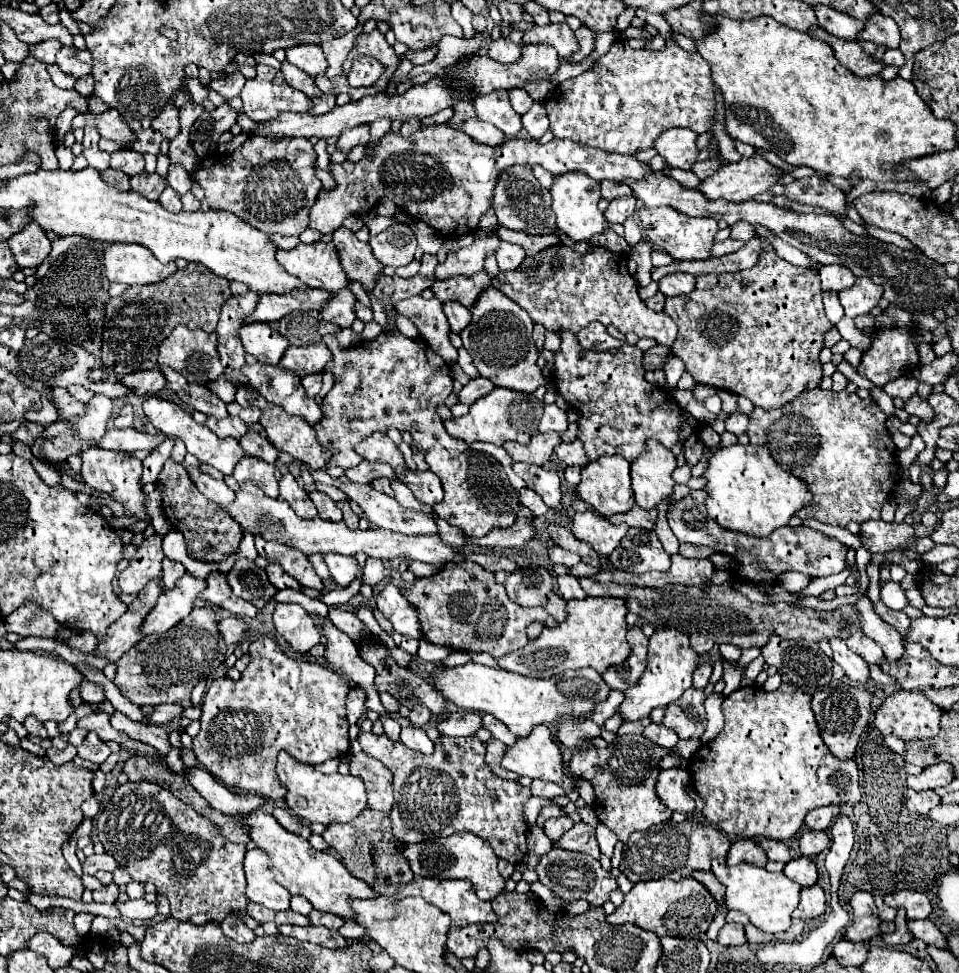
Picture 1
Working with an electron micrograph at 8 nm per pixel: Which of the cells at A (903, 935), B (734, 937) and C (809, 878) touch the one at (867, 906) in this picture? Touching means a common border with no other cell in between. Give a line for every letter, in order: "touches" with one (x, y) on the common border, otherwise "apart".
A: touches (890, 932)
B: apart
C: apart

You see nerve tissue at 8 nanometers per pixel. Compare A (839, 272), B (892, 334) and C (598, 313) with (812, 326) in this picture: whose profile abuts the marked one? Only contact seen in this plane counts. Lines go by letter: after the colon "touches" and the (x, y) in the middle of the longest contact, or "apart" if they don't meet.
A: touches (819, 281)
B: apart
C: touches (674, 323)

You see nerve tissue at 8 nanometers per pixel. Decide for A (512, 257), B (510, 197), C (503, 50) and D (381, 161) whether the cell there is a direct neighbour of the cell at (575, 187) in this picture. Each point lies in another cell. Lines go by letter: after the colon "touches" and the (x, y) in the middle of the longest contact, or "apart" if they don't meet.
A: apart
B: touches (552, 209)
C: apart
D: touches (580, 172)

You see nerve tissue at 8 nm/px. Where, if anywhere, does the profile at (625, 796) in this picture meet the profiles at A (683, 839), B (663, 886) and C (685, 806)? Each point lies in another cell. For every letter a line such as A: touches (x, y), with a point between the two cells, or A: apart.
A: touches (647, 829)
B: apart
C: touches (658, 796)

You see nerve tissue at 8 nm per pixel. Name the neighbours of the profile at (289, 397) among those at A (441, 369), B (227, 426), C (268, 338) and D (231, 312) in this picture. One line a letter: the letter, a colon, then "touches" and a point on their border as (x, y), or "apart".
A: touches (322, 415)
B: apart
C: touches (268, 364)
D: touches (244, 374)

